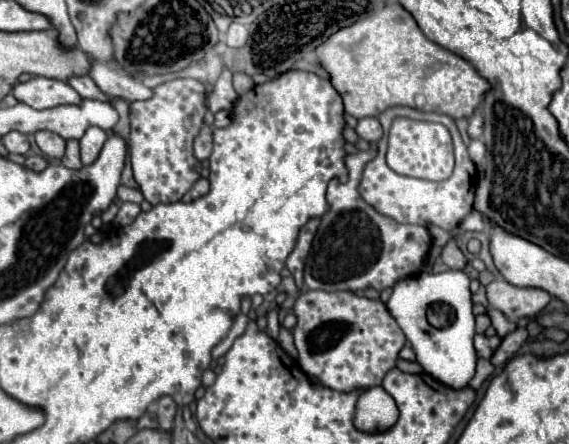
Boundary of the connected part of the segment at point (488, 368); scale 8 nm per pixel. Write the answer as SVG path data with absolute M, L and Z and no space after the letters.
M479 359L479 361L477 361L477 375L469 381L469 385L475 387L475 389L479 389L479 385L481 385L493 371L495 371L495 367L491 365L491 361L487 361L487 359Z

